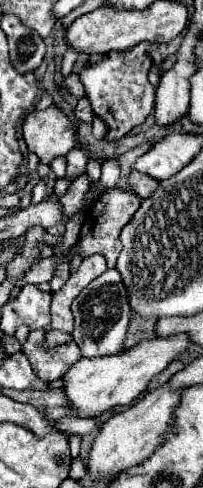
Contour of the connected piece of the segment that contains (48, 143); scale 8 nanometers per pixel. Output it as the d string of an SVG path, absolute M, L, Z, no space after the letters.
M49 106L47 110L35 110L25 116L23 138L27 148L33 150L41 164L49 164L57 156L65 156L75 148L77 126L59 108Z

